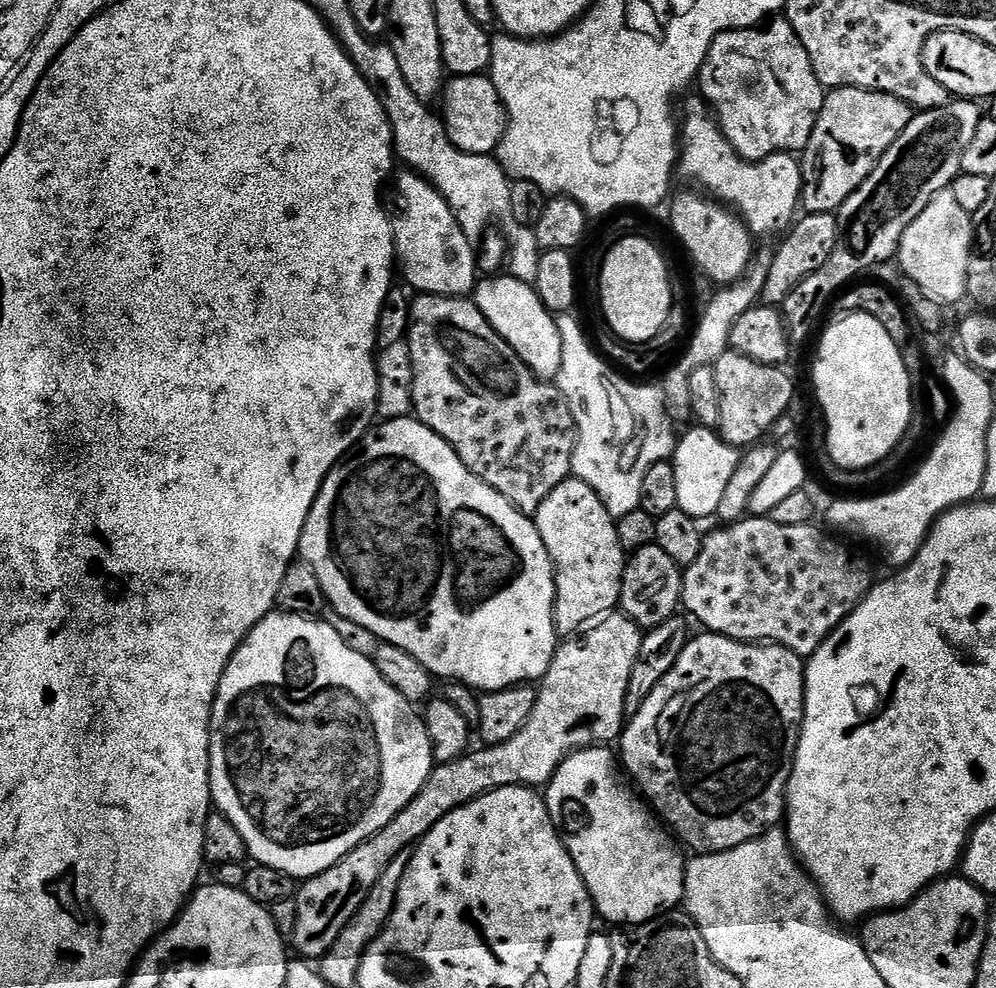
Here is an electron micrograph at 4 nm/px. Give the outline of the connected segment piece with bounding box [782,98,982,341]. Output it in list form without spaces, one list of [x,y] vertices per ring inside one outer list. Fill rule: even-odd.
[[[952,98],[938,108],[917,111],[906,130],[902,130],[886,154],[882,154],[866,182],[846,198],[838,210],[840,233],[834,254],[826,258],[826,266],[810,274],[810,278],[803,280],[783,302],[782,311],[793,341],[807,338],[808,331],[815,326],[832,295],[834,300],[845,285],[860,278],[855,276],[863,272],[865,275],[875,264],[889,263],[899,253],[900,239],[906,234],[910,222],[930,206],[934,194],[952,187],[953,180],[961,173],[962,154],[966,154],[966,146],[970,146],[974,130],[980,125],[980,107],[974,100]]]

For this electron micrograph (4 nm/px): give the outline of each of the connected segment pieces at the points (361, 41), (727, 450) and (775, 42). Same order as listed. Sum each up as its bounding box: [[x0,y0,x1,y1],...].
[[335,26,512,221],[671,426,741,518],[698,18,826,160]]

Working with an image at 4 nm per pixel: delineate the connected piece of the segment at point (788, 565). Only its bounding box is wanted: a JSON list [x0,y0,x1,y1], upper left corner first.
[680,515,874,658]

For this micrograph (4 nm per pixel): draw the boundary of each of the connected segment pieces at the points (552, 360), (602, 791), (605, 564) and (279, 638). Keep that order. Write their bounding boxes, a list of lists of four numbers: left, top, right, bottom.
[[474,274,562,381],[546,746,686,926],[534,478,626,638],[210,610,433,882]]

